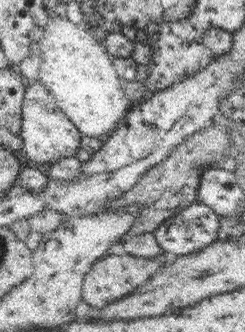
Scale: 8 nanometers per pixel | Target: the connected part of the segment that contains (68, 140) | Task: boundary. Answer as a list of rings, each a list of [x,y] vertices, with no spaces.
[[[30,78],[30,84],[24,93],[22,103],[22,127],[20,130],[24,153],[30,163],[53,164],[61,157],[82,156],[79,145],[83,135],[77,127],[62,113],[48,89],[35,84]]]

